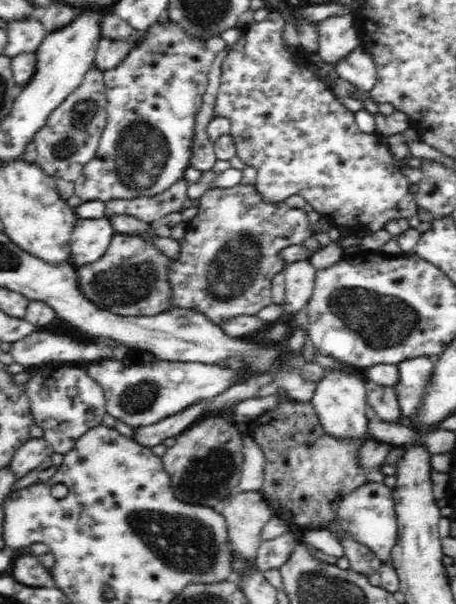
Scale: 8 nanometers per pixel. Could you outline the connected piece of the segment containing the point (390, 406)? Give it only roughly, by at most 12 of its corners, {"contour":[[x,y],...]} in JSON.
{"contour":[[367,379],[367,404],[377,420],[392,424],[402,417],[393,388]]}

